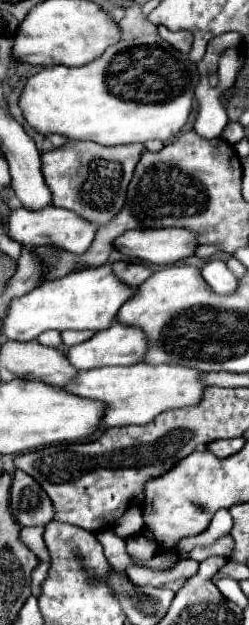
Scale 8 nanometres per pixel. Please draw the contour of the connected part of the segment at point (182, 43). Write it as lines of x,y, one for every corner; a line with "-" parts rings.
158,27
158,33
162,39
166,39
172,47
176,47
182,53
188,53
192,47
192,33
190,31
170,31
168,27

